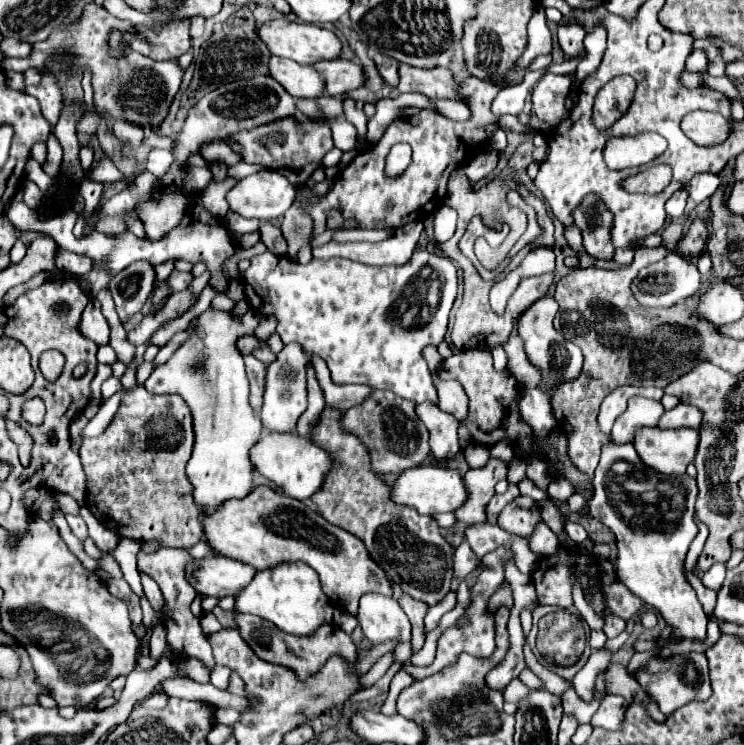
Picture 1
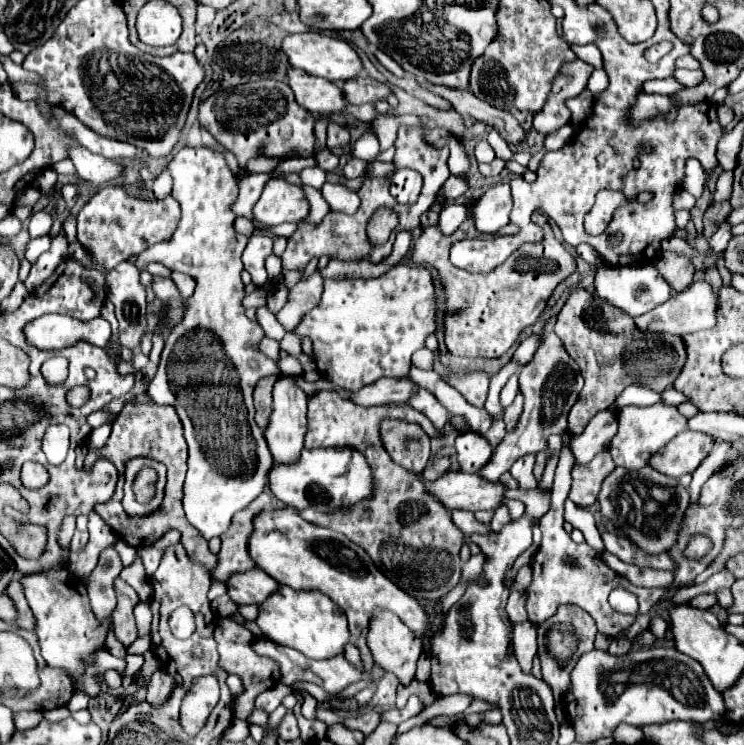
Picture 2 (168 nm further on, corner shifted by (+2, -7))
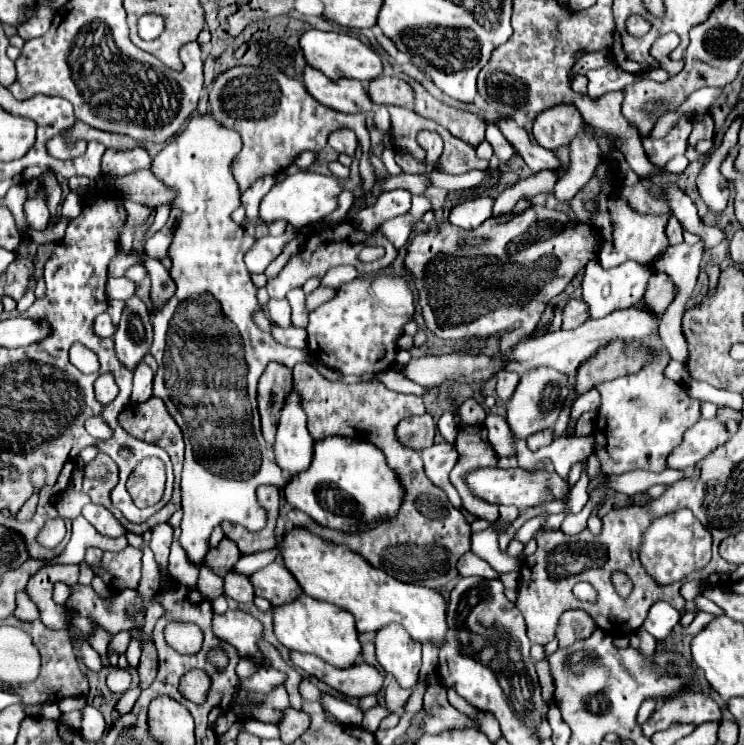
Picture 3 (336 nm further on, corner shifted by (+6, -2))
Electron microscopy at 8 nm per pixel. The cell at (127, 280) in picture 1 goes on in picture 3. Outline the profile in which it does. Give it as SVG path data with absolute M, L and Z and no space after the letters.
M138 296L126 300L118 330L114 332L114 344L120 362L128 368L134 368L144 358L144 354L150 352L152 346L150 310Z

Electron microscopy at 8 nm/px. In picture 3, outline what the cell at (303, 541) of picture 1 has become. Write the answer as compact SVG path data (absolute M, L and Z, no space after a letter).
M286 530L280 540L278 552L278 556L284 560L284 566L296 578L296 582L300 582L304 594L348 610L354 616L356 630L360 634L376 632L390 622L398 622L410 632L414 640L432 640L438 646L442 644L448 624L446 602L438 590L400 582L374 568L354 550L348 550L346 546L340 546L336 542L328 542L326 538L320 538L316 534L308 534L308 530Z

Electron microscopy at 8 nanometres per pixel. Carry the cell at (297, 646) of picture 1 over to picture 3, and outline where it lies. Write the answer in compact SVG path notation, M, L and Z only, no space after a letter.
M294 650L290 652L290 660L294 666L302 668L306 674L322 680L330 688L338 690L344 696L352 696L352 698L376 694L384 682L382 674L366 662L356 662L356 666L352 668L334 668L316 656L300 654Z

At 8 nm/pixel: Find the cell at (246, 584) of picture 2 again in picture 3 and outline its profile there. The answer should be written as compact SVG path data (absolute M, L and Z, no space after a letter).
M272 562L266 568L256 570L248 576L248 580L256 590L256 596L266 598L272 606L292 602L302 594L302 588L294 580L294 576L280 562Z

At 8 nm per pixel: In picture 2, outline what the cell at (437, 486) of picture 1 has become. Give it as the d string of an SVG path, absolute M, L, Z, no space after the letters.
M448 471L436 479L436 483L426 481L428 491L436 493L436 499L444 503L450 511L466 509L466 511L494 511L504 503L506 485L496 481L488 481L476 473L468 475L462 471Z

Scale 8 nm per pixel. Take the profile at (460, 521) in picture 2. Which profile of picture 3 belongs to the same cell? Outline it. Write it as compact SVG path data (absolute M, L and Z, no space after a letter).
M440 442L438 446L430 446L426 450L422 450L422 462L424 462L424 472L426 476L446 492L448 500L452 502L452 506L456 506L456 510L462 510L462 502L460 496L456 492L456 488L452 486L448 474L456 464L456 448L448 442Z

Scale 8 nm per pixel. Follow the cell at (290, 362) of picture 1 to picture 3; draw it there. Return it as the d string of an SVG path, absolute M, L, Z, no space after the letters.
M292 390L288 392L288 398L284 398L280 422L276 428L274 454L278 466L292 476L306 470L312 460L312 444L314 438L306 428L306 414L300 406L300 394Z

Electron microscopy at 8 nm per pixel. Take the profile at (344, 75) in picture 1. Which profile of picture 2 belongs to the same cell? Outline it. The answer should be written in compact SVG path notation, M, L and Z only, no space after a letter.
M364 75L364 79L352 79L348 83L342 85L344 87L344 95L348 99L348 103L354 103L354 105L364 105L364 103L376 103L380 99L386 99L392 89L388 83L380 83L380 81L374 81L370 77Z

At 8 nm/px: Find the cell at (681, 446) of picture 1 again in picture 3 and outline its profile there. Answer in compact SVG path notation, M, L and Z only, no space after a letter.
M700 418L700 422L692 426L692 430L686 430L680 446L676 446L676 450L672 450L672 454L668 456L668 468L694 468L706 454L726 444L726 440L728 432L722 422Z

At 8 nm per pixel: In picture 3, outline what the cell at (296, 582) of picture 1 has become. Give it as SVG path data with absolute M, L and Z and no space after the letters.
M306 594L296 598L296 602L288 602L284 606L274 606L272 620L274 620L274 634L276 634L278 642L282 642L286 648L302 652L302 654L314 654L336 668L352 666L356 662L358 654L362 652L362 644L358 640L352 614L348 614L348 610L342 610L334 604L314 600Z

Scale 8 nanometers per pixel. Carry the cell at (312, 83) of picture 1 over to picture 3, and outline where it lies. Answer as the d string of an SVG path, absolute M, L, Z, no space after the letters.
M306 66L304 74L302 74L304 86L308 90L308 94L312 94L312 98L316 98L320 104L338 110L338 112L370 112L372 110L372 102L368 98L366 88L362 86L362 82L356 80L348 80L348 78L340 78L340 80L330 80L326 78L322 72Z

